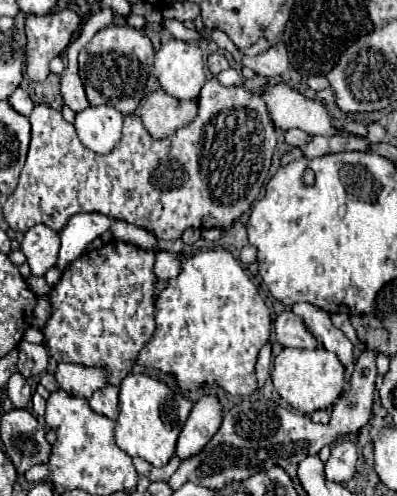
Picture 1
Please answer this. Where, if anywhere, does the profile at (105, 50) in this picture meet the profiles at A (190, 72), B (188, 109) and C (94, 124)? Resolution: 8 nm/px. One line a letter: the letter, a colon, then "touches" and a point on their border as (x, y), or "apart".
A: touches (154, 72)
B: touches (146, 97)
C: touches (109, 106)

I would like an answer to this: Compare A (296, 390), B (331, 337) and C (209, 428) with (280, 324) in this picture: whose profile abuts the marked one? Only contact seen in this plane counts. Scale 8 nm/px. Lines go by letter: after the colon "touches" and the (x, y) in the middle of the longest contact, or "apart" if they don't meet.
A: touches (300, 348)
B: touches (305, 325)
C: apart

